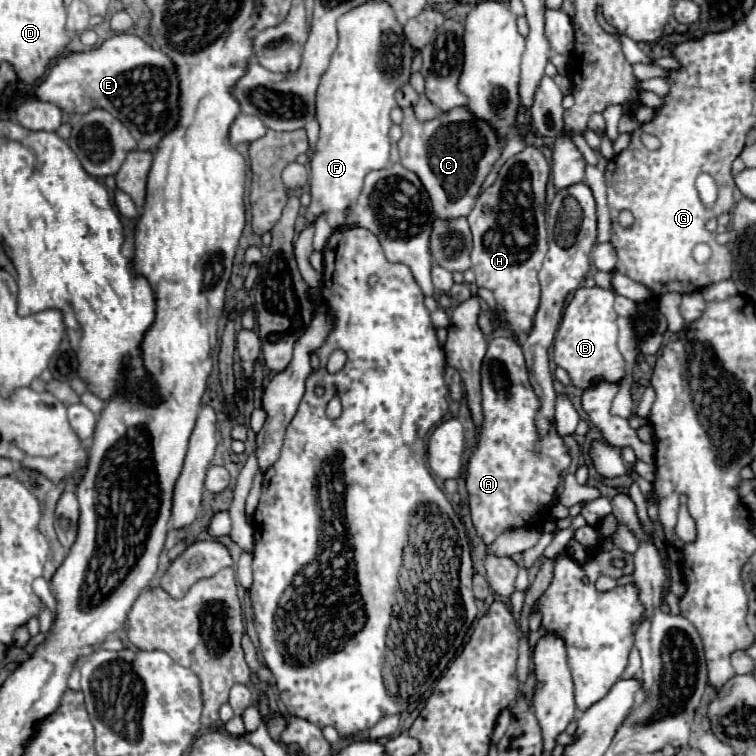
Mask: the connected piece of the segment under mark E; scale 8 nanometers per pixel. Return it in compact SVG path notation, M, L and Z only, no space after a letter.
M116 33L108 37L100 47L82 51L82 53L68 53L64 57L58 57L46 71L46 75L34 85L32 97L38 101L50 101L58 105L66 113L78 113L84 115L92 111L94 107L100 107L108 113L112 113L116 119L120 119L132 137L138 143L140 151L156 151L160 139L168 135L180 119L180 87L178 87L178 75L172 59L166 53L160 53L160 49L154 49L148 45L142 37L132 33Z

